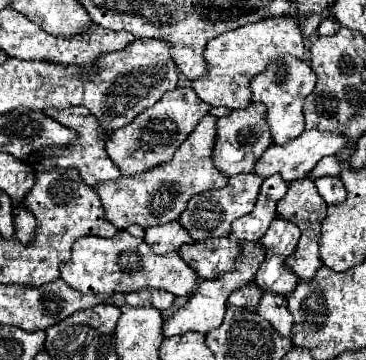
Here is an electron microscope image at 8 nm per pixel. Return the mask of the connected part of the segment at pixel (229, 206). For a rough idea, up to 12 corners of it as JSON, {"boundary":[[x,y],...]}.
{"boundary":[[235,175],[191,197],[179,223],[195,241],[229,237],[263,177]]}

